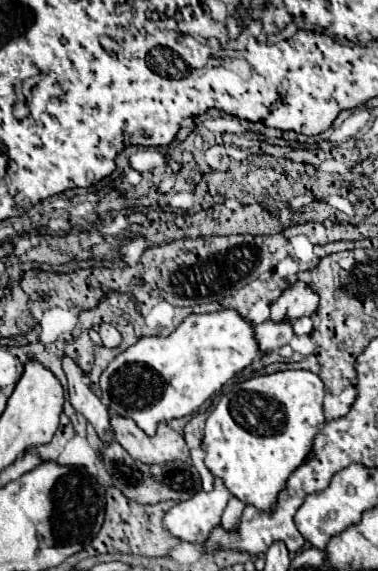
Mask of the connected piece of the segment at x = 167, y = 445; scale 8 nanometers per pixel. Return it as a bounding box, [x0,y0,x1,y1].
[109,412,189,464]

